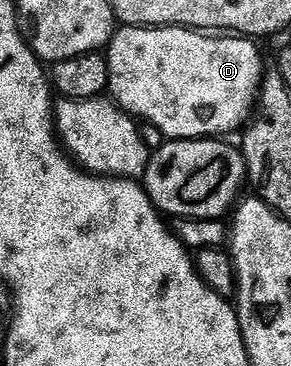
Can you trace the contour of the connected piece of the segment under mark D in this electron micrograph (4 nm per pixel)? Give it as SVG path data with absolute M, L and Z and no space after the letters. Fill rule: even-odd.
M125 25L117 28L106 46L107 92L125 113L158 127L165 138L216 139L234 132L240 124L243 126L257 104L265 74L264 61L256 45L259 44L255 40L239 35L209 35L183 27Z

